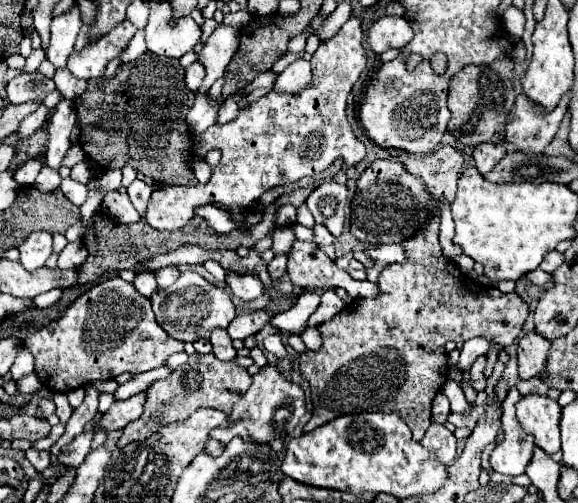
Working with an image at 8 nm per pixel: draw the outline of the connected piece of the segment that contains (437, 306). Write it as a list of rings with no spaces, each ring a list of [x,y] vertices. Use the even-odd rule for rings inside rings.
[[[440,146],[438,150],[418,156],[404,162],[404,168],[416,178],[424,180],[424,188],[430,190],[436,200],[436,214],[432,214],[432,222],[428,226],[420,226],[420,230],[402,242],[406,258],[400,264],[390,264],[380,274],[380,294],[376,298],[356,298],[334,318],[318,324],[318,332],[322,336],[320,350],[306,350],[300,354],[300,374],[308,380],[314,400],[312,418],[306,424],[306,432],[322,426],[328,420],[334,420],[344,414],[362,412],[398,412],[400,418],[410,426],[412,436],[422,440],[430,426],[430,408],[432,398],[442,390],[448,378],[448,354],[444,350],[446,342],[454,340],[470,340],[474,336],[484,336],[496,344],[510,346],[524,328],[528,318],[528,304],[518,294],[504,294],[496,288],[488,288],[470,276],[466,276],[458,264],[442,254],[438,232],[440,232],[440,204],[452,202],[456,196],[456,182],[460,178],[464,158],[452,146]]]

